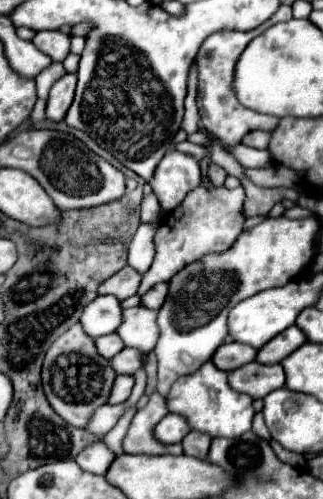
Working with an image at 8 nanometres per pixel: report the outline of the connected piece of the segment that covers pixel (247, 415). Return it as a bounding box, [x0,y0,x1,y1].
[168,362,254,438]

